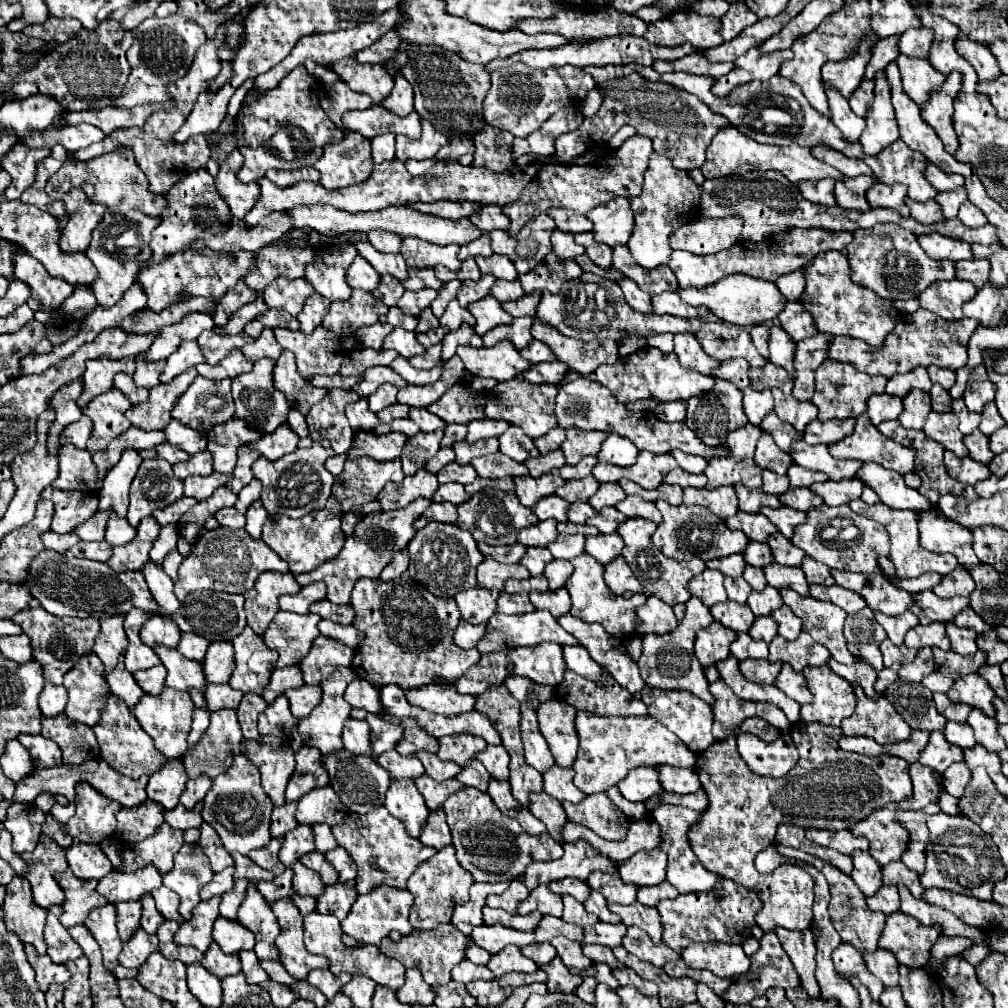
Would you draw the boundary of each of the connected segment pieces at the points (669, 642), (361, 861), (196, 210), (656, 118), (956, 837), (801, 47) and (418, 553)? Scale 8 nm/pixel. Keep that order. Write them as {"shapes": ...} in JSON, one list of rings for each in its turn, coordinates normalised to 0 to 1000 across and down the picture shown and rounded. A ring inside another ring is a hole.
{"shapes":[[[[685,593],[681,597],[681,607],[679,613],[673,615],[671,625],[667,625],[665,629],[653,631],[653,629],[641,629],[637,631],[637,651],[633,655],[635,661],[635,669],[639,673],[639,677],[643,681],[649,683],[673,683],[673,685],[683,685],[688,690],[692,690],[694,694],[702,696],[704,700],[708,700],[708,690],[702,685],[702,677],[698,673],[698,663],[694,661],[692,653],[688,651],[688,629],[700,621],[704,621],[708,617],[708,613],[704,613],[704,605],[700,601],[696,601],[694,593]]],[[[377,800],[375,804],[369,804],[367,808],[345,808],[341,812],[339,817],[329,821],[329,827],[333,831],[333,835],[343,841],[343,845],[349,849],[349,853],[355,859],[355,869],[353,869],[353,885],[355,887],[363,887],[373,879],[391,879],[391,881],[403,881],[405,871],[411,867],[411,863],[415,861],[415,857],[419,857],[421,853],[429,851],[435,843],[427,841],[427,839],[419,839],[417,833],[407,831],[399,819],[399,815],[395,815],[395,812],[391,812],[381,800]],[[373,851],[375,859],[369,859],[367,853]]],[[[196,169],[196,173],[187,173],[185,177],[181,177],[181,181],[175,181],[169,187],[169,192],[165,192],[165,198],[167,208],[159,224],[151,230],[151,256],[141,260],[137,270],[137,280],[141,282],[147,300],[135,312],[141,312],[145,308],[157,312],[163,306],[192,294],[220,296],[220,292],[226,286],[234,284],[234,280],[242,276],[254,260],[252,250],[244,248],[224,252],[210,248],[194,250],[188,246],[202,234],[218,234],[228,226],[228,206],[218,196],[212,185],[212,177],[206,173],[206,169]]],[[[635,71],[613,77],[607,85],[597,85],[595,91],[599,95],[595,109],[587,117],[581,117],[573,129],[558,133],[554,137],[552,155],[558,163],[563,163],[573,153],[601,145],[603,137],[607,137],[619,123],[631,125],[635,119],[639,119],[639,135],[649,141],[649,149],[671,161],[671,167],[687,169],[696,165],[702,143],[712,133],[712,129],[718,129],[722,125],[722,117],[716,117],[716,113],[708,113],[698,101],[694,101],[681,89],[675,89],[661,81],[645,81]]],[[[937,806],[921,812],[921,823],[923,835],[919,839],[919,863],[913,869],[915,879],[982,893],[986,877],[998,869],[990,839],[984,831],[978,829],[978,825],[974,825],[964,813],[948,812]]],[[[851,2],[851,6],[843,6],[843,10],[831,10],[829,14],[825,14],[823,18],[819,18],[810,30],[806,30],[804,34],[798,34],[796,38],[792,38],[786,44],[786,52],[788,58],[782,62],[776,62],[774,65],[774,75],[794,83],[796,93],[802,97],[802,101],[819,117],[823,117],[823,107],[821,107],[821,97],[817,91],[817,85],[813,81],[813,67],[819,62],[833,62],[839,60],[843,56],[849,54],[849,50],[853,48],[855,40],[859,38],[863,30],[863,6],[861,2]]],[[[427,518],[407,536],[407,573],[437,593],[450,593],[450,589],[472,581],[472,563],[480,558],[480,550],[474,546],[466,528],[452,520]]]]}

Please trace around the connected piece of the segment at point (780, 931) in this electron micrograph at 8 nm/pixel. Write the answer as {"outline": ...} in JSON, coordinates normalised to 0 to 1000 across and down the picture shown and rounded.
{"outline":[[[770,921],[768,925],[774,931],[778,944],[786,952],[786,956],[794,968],[796,980],[804,986],[804,990],[813,990],[813,980],[808,970],[808,946],[810,946],[808,927],[804,923],[786,925],[786,923],[778,923],[778,921]]]}

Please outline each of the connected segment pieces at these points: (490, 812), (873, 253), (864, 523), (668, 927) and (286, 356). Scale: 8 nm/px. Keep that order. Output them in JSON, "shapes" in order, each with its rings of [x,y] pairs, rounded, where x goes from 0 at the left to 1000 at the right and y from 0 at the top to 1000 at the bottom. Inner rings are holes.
{"shapes":[[[[460,782],[440,796],[442,815],[448,825],[448,839],[452,841],[454,855],[464,863],[470,875],[508,875],[520,867],[526,855],[544,855],[558,849],[558,839],[546,831],[546,827],[526,829],[522,827],[512,812],[498,808],[488,792],[476,784]],[[512,857],[512,865],[508,863]]],[[[869,222],[861,228],[849,228],[839,250],[845,266],[845,280],[863,286],[873,296],[885,300],[911,296],[923,282],[946,276],[946,260],[919,256],[909,234],[889,222]]],[[[812,502],[802,508],[802,518],[788,526],[788,534],[784,536],[788,542],[796,544],[800,552],[808,554],[810,558],[817,558],[827,565],[837,567],[855,567],[865,569],[871,565],[871,554],[883,552],[883,532],[867,516],[859,512],[847,510],[841,502]]],[[[714,871],[714,875],[704,885],[687,885],[687,887],[675,887],[669,893],[657,893],[651,899],[651,903],[657,909],[659,937],[675,944],[687,935],[736,937],[740,931],[744,931],[744,923],[750,917],[748,909],[756,899],[758,897],[750,885],[742,885],[732,875]]],[[[280,347],[278,355],[274,357],[272,383],[274,383],[274,387],[284,391],[284,395],[288,399],[288,405],[300,409],[302,413],[306,411],[306,407],[313,399],[317,399],[323,393],[321,385],[312,385],[308,381],[308,377],[302,377],[296,371],[292,351],[288,351],[288,347]]]]}

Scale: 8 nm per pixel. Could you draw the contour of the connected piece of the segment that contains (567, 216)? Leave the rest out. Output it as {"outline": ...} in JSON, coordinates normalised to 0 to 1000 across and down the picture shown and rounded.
{"outline":[[[544,208],[544,212],[552,220],[552,226],[558,230],[573,232],[587,228],[587,220],[583,216],[577,216],[575,212],[565,212],[565,208]]]}

